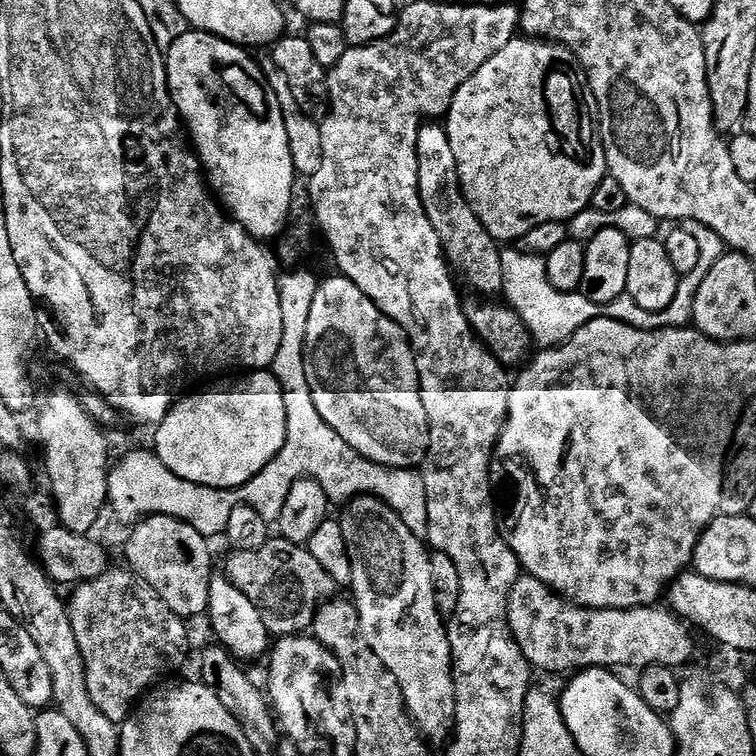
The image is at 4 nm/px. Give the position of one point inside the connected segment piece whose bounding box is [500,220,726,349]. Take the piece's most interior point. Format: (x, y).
(552, 316)

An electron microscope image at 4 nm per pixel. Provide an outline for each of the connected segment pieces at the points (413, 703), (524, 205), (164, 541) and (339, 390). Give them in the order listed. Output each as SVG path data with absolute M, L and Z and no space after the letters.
M356 496L343 508L344 513L339 513L338 519L342 526L342 538L346 538L346 550L350 554L350 591L360 615L360 634L370 650L378 654L382 666L386 666L386 670L390 670L390 674L398 680L404 704L421 736L429 745L443 745L456 727L456 691L446 620L436 608L434 586L430 582L429 549L425 541L413 534L406 522L402 522L400 515L376 496Z
M517 38L511 40L490 62L486 62L457 90L448 108L446 127L450 138L450 147L454 150L454 162L460 179L460 189L464 191L464 199L474 210L474 214L482 222L482 226L498 242L515 242L522 234L534 230L534 226L559 220L567 222L572 217L589 207L594 198L594 190L598 190L598 182L602 182L608 170L604 146L598 139L598 128L594 123L594 104L591 92L588 90L588 77L576 56L562 44L554 44L547 40Z
M145 516L140 523L131 529L128 536L128 564L127 567L135 572L141 580L156 590L156 593L174 610L174 614L191 618L203 617L208 610L210 602L210 582L214 575L212 569L212 552L208 549L209 541L186 522L169 516Z
M333 274L329 280L321 279L316 286L314 302L310 305L310 318L306 321L306 342L304 343L304 369L308 385L314 398L314 406L318 414L323 418L335 432L342 437L348 445L358 454L362 454L367 460L373 460L376 464L381 464L387 468L411 468L419 469L425 458L428 456L428 447L430 446L430 430L428 429L428 419L426 418L426 406L422 406L422 394L420 393L420 379L416 369L416 359L412 353L412 348L408 345L408 340L404 336L404 331L390 319L354 282L350 282L344 276Z

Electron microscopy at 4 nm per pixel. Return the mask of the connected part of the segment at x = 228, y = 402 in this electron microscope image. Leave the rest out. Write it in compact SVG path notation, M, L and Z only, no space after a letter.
M252 370L245 376L248 377L238 381L233 388L189 391L181 395L166 418L155 425L155 454L171 472L178 474L178 478L191 484L201 484L203 488L235 490L266 470L266 466L270 466L272 459L282 450L286 442L286 402L280 384L268 370Z

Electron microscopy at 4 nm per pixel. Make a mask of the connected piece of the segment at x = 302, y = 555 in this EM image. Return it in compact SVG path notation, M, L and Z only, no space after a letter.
M272 538L258 550L233 551L231 555L226 575L230 582L234 582L234 586L238 586L238 590L242 590L242 594L246 594L246 598L250 598L250 602L254 602L258 614L262 614L262 622L266 622L273 637L283 638L307 633L320 605L337 595L338 586L334 578L330 578L330 574L326 574L326 570L318 566L314 554L310 554L303 544L291 544L283 538Z

